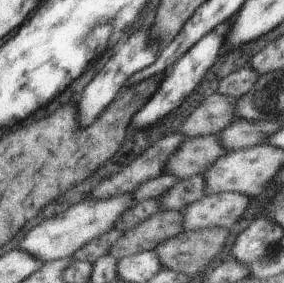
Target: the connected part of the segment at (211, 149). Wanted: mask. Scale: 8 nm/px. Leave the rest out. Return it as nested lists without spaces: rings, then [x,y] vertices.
[[[216,135],[197,136],[184,141],[179,146],[177,151],[169,158],[167,164],[163,167],[163,172],[172,173],[173,175],[176,175],[179,180],[190,178],[196,175],[202,176],[205,174],[205,171],[208,171],[209,167],[211,167],[213,163],[217,161],[217,159],[228,154],[228,152],[232,151],[226,150],[225,146],[221,145],[221,142],[219,141],[219,138]]]

